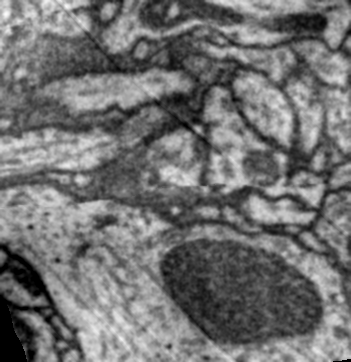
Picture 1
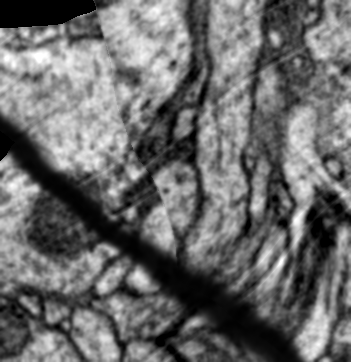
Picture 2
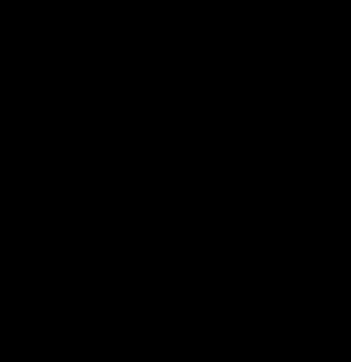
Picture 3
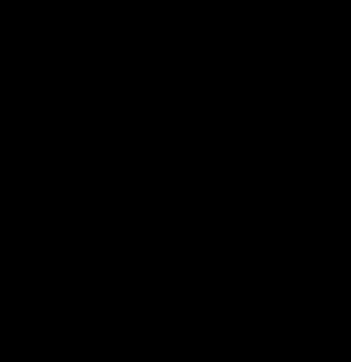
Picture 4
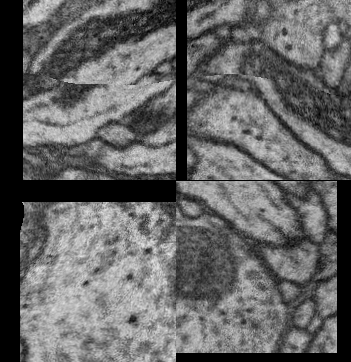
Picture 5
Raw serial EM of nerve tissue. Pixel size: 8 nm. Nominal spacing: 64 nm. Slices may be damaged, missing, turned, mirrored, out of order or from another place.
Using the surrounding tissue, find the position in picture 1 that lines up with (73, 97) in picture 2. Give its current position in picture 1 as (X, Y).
(98, 290)

